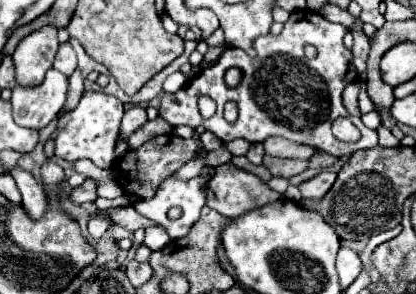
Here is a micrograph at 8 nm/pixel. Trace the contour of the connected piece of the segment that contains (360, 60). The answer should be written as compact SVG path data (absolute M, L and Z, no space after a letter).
M357 18L357 30L351 30L353 32L353 60L355 60L355 68L361 76L365 76L365 62L367 62L367 54L369 54L369 42L365 38L365 34L361 32L361 26L363 22Z

